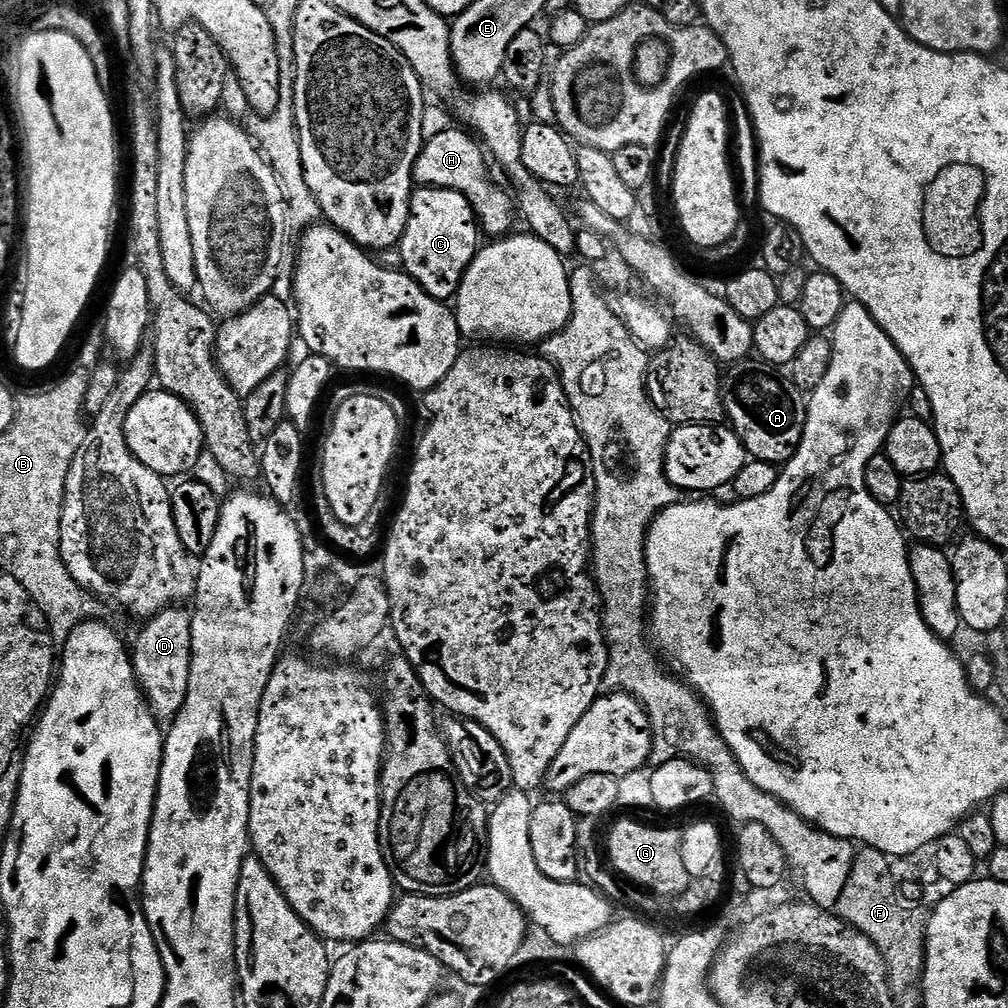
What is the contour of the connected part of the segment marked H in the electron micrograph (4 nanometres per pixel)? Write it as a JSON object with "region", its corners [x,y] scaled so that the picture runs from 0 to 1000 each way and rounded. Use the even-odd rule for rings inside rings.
{"region":[[[438,126],[432,137],[422,139],[411,161],[410,180],[419,187],[441,187],[458,192],[470,208],[477,231],[484,236],[499,236],[511,227],[508,225],[511,224],[512,218],[514,222],[513,203],[509,195],[508,198],[504,195],[503,186],[495,187],[488,180],[482,165],[484,159],[481,148],[474,142],[473,136],[465,133],[459,126],[456,127]]]}

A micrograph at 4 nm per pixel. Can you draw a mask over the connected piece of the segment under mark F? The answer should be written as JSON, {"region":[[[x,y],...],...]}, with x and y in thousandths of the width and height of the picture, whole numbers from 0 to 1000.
{"region":[[[854,840],[847,851],[843,871],[839,871],[839,880],[835,882],[835,891],[831,891],[827,904],[844,921],[850,921],[855,927],[859,927],[859,931],[863,931],[863,935],[867,935],[867,938],[871,938],[871,942],[879,954],[881,976],[885,980],[885,986],[893,990],[896,989],[896,984],[903,983],[908,976],[910,979],[917,967],[917,936],[921,926],[922,906],[916,905],[916,900],[901,897],[893,890],[891,873],[885,870],[885,857],[886,854],[879,846],[873,845],[869,841]]]}

